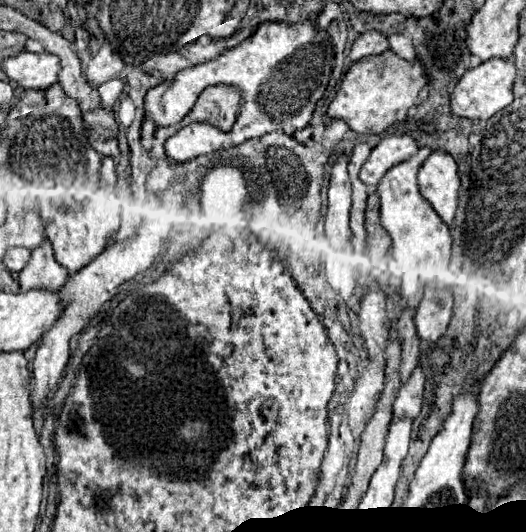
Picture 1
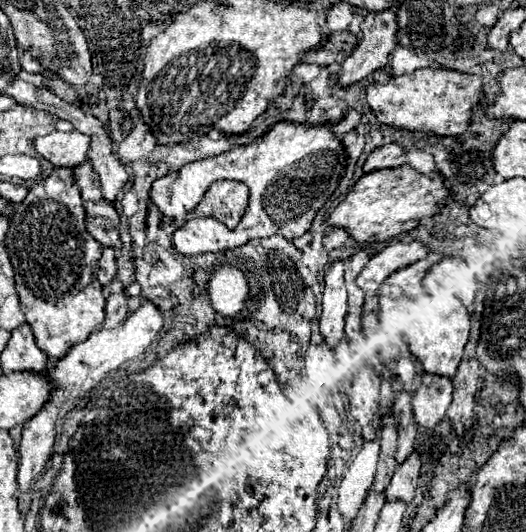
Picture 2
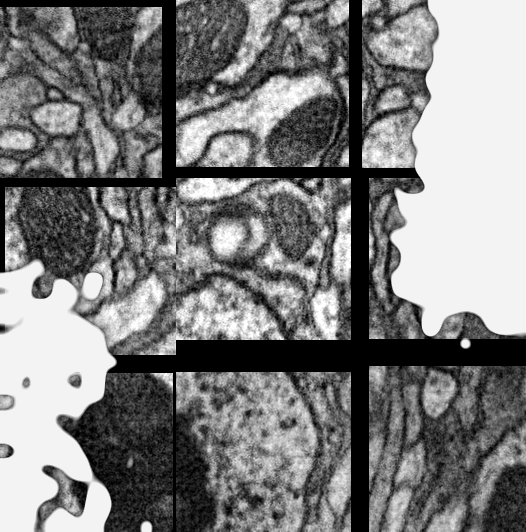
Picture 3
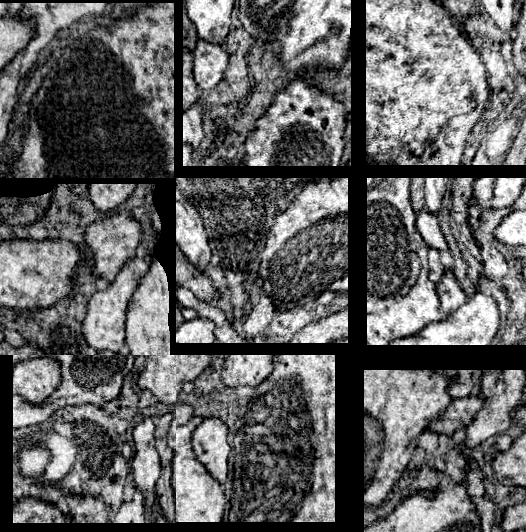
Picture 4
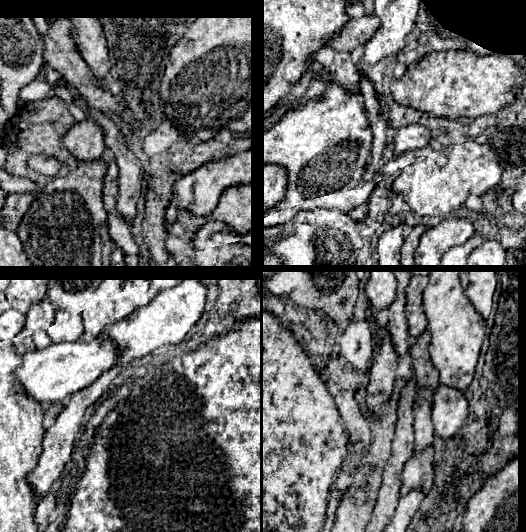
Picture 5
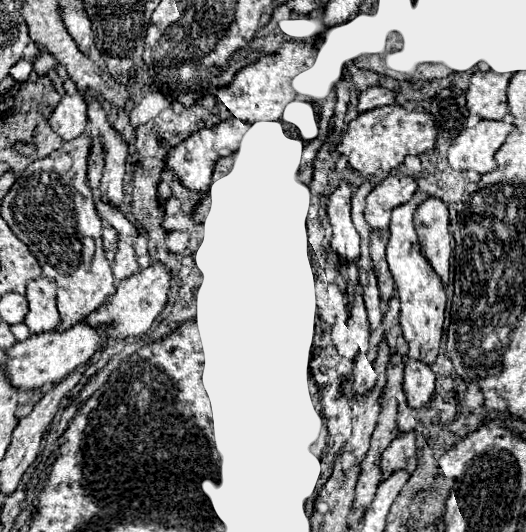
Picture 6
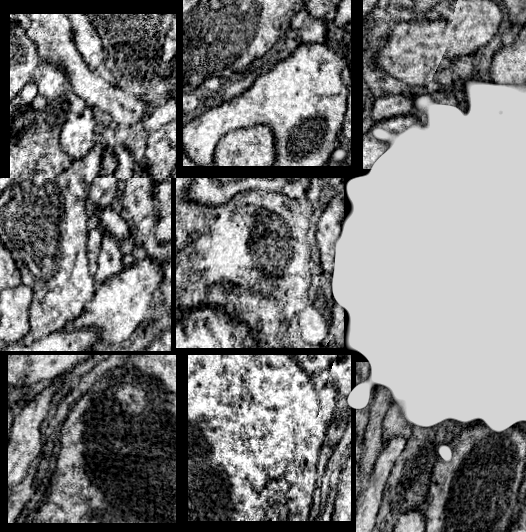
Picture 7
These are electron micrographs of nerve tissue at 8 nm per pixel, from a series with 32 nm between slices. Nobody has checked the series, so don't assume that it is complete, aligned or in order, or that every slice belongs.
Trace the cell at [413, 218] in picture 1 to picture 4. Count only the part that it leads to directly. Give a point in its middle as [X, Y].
[198, 500]

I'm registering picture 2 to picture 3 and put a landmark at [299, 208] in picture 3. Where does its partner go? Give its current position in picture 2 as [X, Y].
[291, 265]

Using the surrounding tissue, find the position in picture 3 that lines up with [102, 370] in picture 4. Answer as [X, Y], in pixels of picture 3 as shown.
[302, 145]

